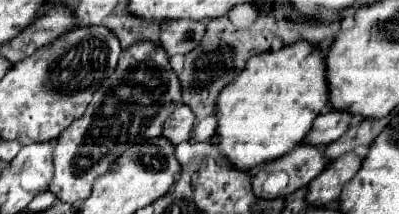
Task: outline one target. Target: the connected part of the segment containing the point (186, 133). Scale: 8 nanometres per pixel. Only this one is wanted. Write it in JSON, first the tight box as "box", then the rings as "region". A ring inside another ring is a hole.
{"box":[163,104,195,144],"region":[[[179,104],[175,108],[175,112],[171,114],[171,118],[167,118],[167,122],[163,124],[163,136],[171,138],[171,142],[179,144],[191,138],[193,134],[193,126],[195,126],[195,114],[187,104]]]}

